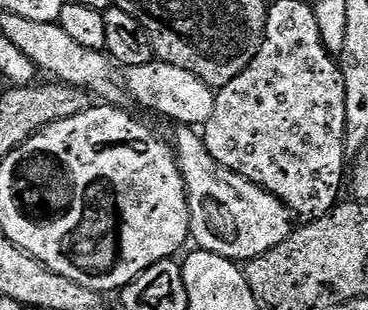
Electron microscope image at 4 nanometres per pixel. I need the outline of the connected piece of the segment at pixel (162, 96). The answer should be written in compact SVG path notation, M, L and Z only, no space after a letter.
M161 60L141 63L141 67L127 69L122 74L121 81L126 92L143 109L148 109L151 113L160 113L163 117L168 117L179 127L202 127L213 115L213 103L215 102L216 90L211 89L197 75L189 71L181 71L181 67L173 67L169 63Z

